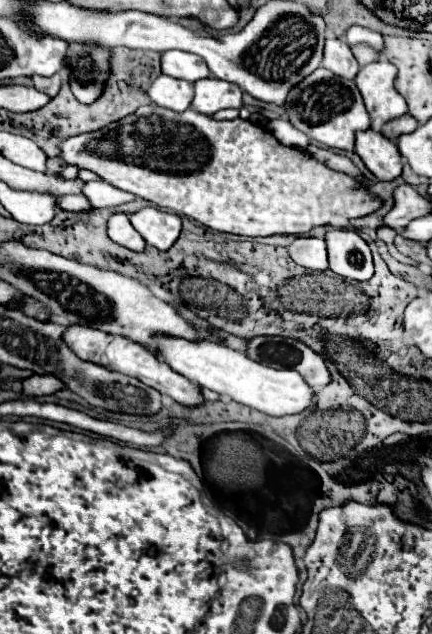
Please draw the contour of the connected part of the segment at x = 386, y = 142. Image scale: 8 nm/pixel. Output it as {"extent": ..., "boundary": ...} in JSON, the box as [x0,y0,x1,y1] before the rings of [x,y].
{"extent":[354,128,402,180],"boundary":[[[372,128],[356,132],[354,152],[364,160],[366,168],[380,180],[394,180],[402,172],[402,154],[390,138]]]}

